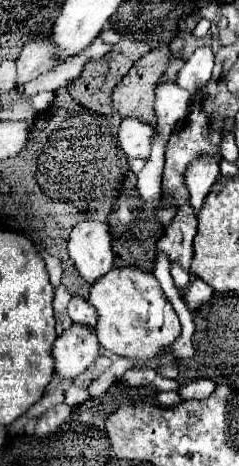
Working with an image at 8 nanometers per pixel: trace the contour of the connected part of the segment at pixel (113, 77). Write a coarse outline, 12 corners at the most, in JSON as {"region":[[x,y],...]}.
{"region":[[129,35],[85,63],[69,93],[113,113],[111,91],[151,47]]}

